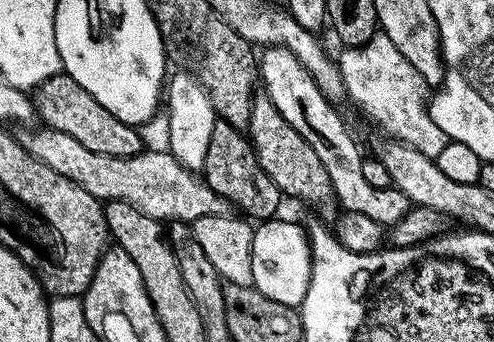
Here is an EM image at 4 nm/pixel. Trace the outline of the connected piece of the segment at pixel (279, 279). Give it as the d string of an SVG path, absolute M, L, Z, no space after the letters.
M281 219L262 221L254 229L251 254L253 287L272 301L297 308L310 286L312 245L303 226Z

